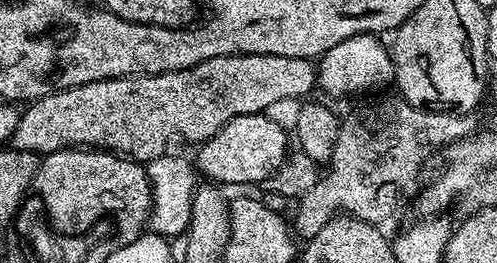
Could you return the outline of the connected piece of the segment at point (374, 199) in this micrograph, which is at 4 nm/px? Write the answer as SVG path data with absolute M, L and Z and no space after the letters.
M394 98L394 100L381 100L378 104L369 104L366 108L361 108L358 112L353 112L349 117L344 117L341 120L341 133L335 144L335 150L333 151L333 158L328 165L327 171L329 173L322 175L320 180L315 182L315 186L305 196L303 196L297 208L297 224L295 220L295 232L302 241L308 242L311 238L315 238L315 234L319 234L319 230L323 230L323 226L327 226L338 214L345 213L351 214L355 218L359 218L363 222L368 224L376 224L378 226L384 225L384 220L389 220L397 211L401 208L401 203L404 200L412 201L414 197L422 191L423 183L421 184L421 171L425 168L425 163L436 154L437 151L448 149L449 145L456 144L459 140L464 140L474 131L473 124L469 121L470 117L465 114L454 114L451 112L429 112L426 108L416 108L411 106L408 102L400 98Z

